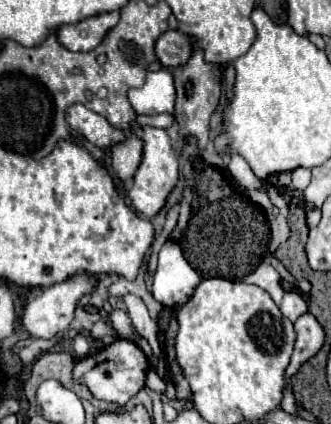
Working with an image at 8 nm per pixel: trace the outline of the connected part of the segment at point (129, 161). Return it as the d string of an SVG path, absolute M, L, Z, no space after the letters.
M136 135L126 137L124 141L112 145L112 169L124 181L124 185L130 185L140 159L142 159L142 141Z

